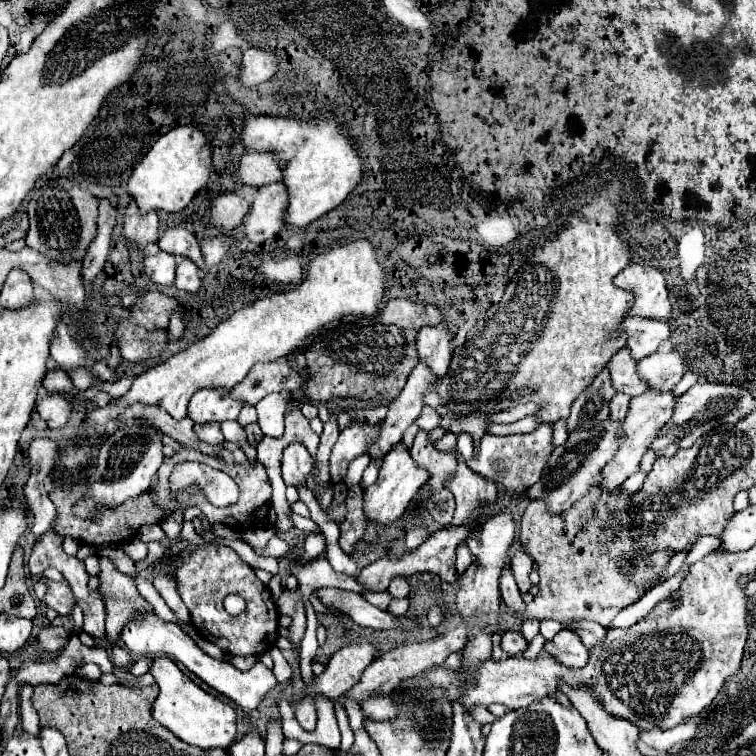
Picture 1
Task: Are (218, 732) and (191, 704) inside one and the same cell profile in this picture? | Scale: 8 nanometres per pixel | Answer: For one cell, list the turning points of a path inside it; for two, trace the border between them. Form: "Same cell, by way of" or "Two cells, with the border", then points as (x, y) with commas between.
Same cell, by way of (213, 726)

